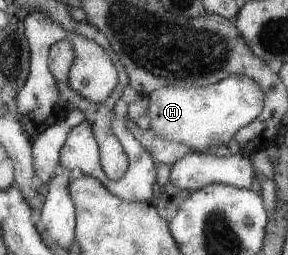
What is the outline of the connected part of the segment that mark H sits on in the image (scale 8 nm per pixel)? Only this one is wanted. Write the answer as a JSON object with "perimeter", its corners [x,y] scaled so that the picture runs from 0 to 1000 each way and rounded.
{"perimeter":[[[806,294],[719,341],[563,341],[510,384],[521,506],[559,545],[622,557],[708,600],[729,576],[788,569],[833,506],[868,490],[913,431],[924,361],[882,310]]]}

